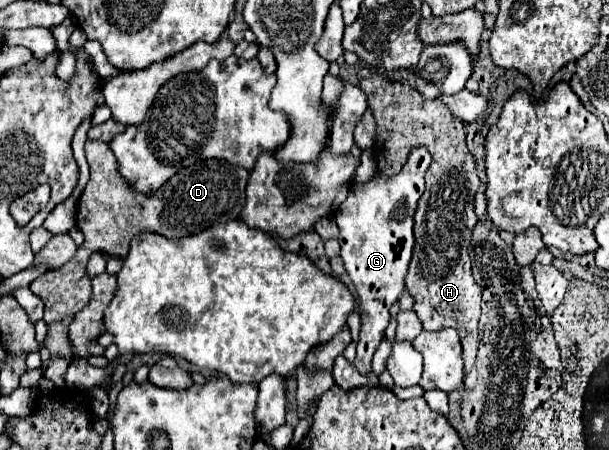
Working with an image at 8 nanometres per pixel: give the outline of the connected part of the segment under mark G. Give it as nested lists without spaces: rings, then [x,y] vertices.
[[[417,147],[409,153],[409,161],[395,177],[375,175],[369,183],[355,183],[345,203],[341,203],[335,221],[339,225],[341,259],[347,275],[351,277],[359,303],[361,303],[361,331],[357,343],[355,367],[359,371],[371,371],[371,359],[375,349],[385,337],[385,329],[391,319],[391,305],[405,291],[405,273],[413,251],[413,213],[419,197],[425,191],[423,175],[431,163],[431,155],[425,147]]]

